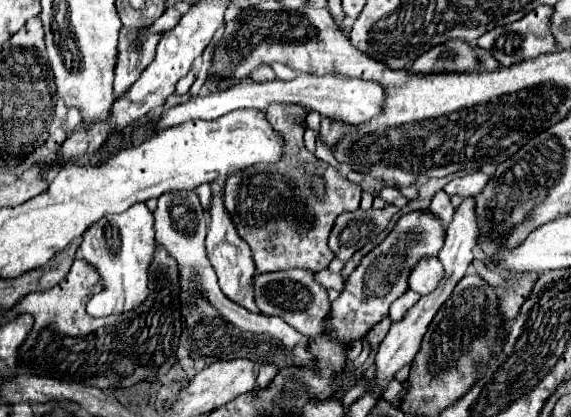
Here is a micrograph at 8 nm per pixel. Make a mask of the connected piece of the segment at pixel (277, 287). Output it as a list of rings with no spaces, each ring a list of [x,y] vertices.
[[[284,270],[284,272],[258,272],[252,280],[252,292],[254,300],[258,304],[260,312],[280,316],[286,320],[294,330],[306,334],[306,336],[316,336],[324,332],[324,318],[330,312],[330,300],[326,294],[326,288],[316,284],[312,280],[310,270]]]

